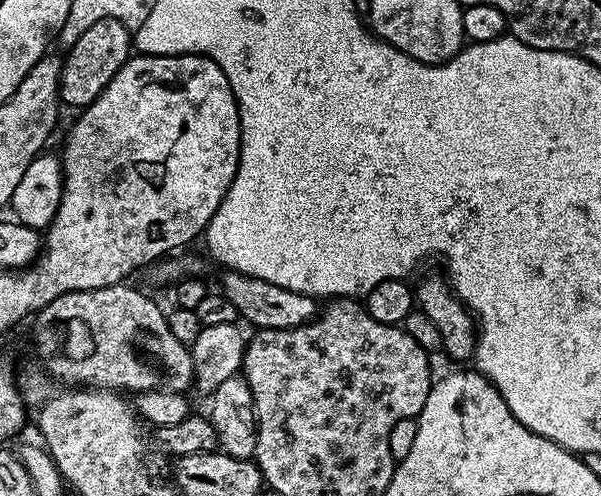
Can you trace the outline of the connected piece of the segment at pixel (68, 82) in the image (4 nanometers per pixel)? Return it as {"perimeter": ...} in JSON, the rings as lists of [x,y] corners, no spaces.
{"perimeter":[[[101,20],[86,29],[62,56],[63,68],[59,78],[59,98],[74,109],[88,107],[103,92],[105,85],[125,65],[133,54],[133,35],[117,20]]]}

